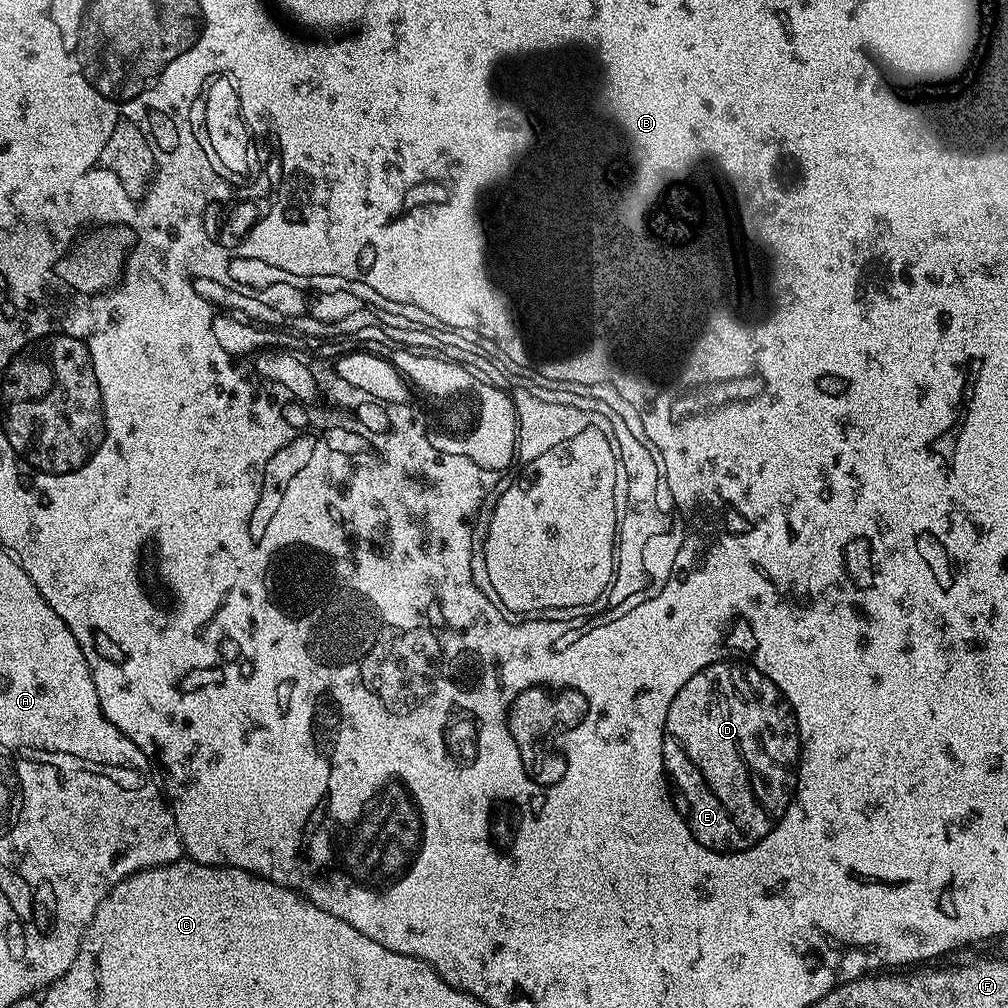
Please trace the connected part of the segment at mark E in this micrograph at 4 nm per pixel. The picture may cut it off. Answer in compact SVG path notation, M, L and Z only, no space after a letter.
M666 710L666 723L660 728L660 780L664 780L664 796L668 796L668 804L672 804L672 812L680 816L680 824L688 828L688 836L692 836L692 844L696 848L704 848L704 852L712 852L712 856L744 856L744 852L752 852L756 848L756 840L740 828L740 820L732 816L732 808L720 800L720 792L710 787L710 782L702 778L702 770L694 766L694 758L674 738L674 710Z

